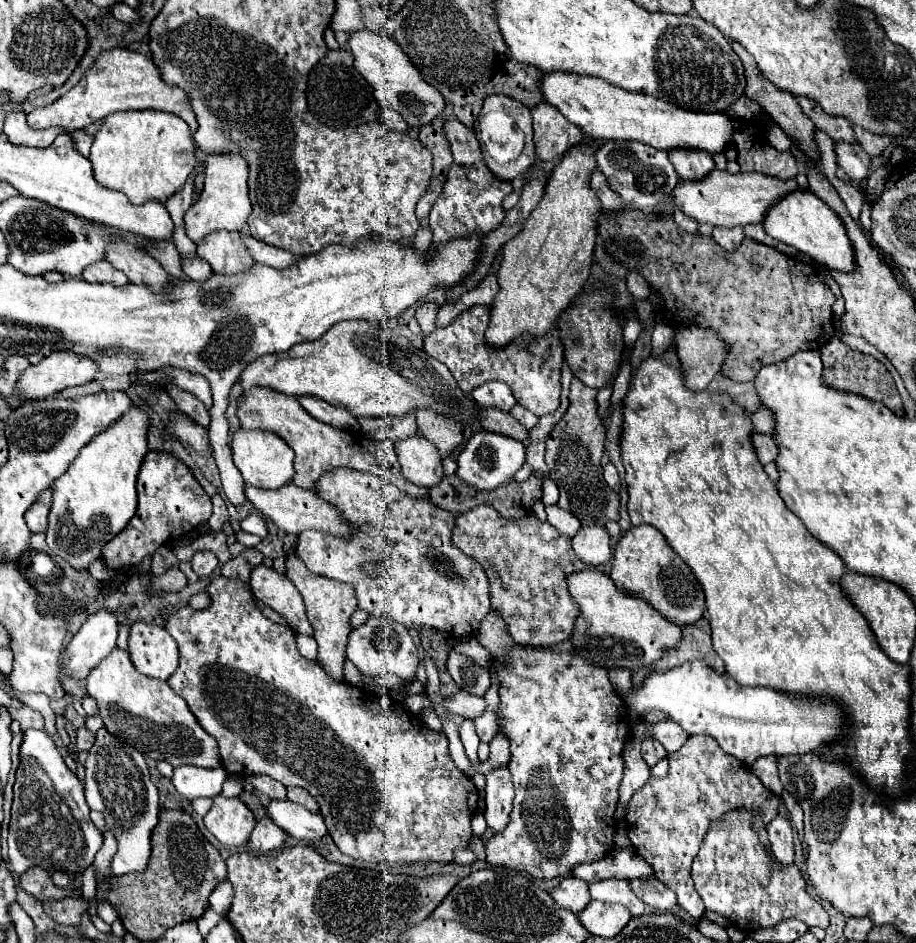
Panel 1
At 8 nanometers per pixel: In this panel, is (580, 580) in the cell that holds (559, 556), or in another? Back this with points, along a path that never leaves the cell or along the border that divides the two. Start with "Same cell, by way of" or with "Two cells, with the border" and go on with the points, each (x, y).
Two cells, with the border (570, 639), (575, 619), (579, 614), (579, 608), (572, 602), (565, 577), (575, 571), (582, 571), (589, 567)

